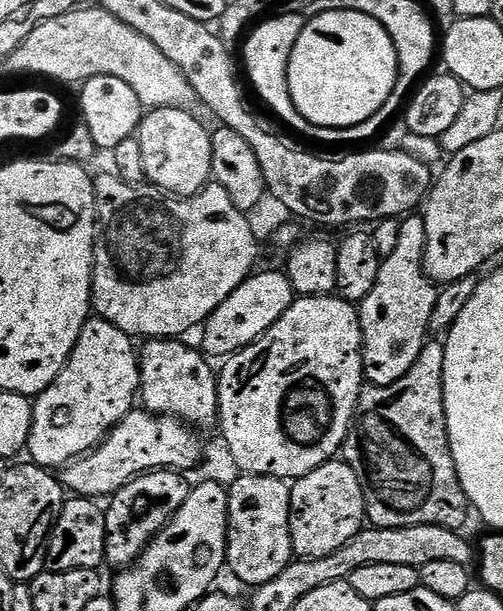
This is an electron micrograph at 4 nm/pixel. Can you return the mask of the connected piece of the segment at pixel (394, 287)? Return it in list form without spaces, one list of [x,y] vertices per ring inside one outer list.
[[[407,215],[399,221],[401,227],[397,235],[397,244],[392,254],[383,258],[381,271],[377,271],[377,283],[365,299],[358,302],[359,322],[363,332],[363,376],[372,385],[397,383],[417,363],[423,346],[429,340],[433,307],[437,307],[439,289],[423,269],[425,255],[425,223],[422,216]]]

